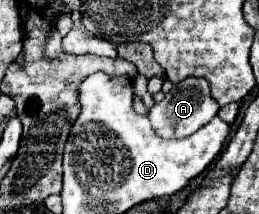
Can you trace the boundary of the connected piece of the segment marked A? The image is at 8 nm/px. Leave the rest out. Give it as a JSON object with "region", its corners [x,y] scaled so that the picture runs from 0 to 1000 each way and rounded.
{"region":[[[714,364],[707,383],[676,393],[660,430],[645,430],[637,458],[575,514],[575,551],[591,607],[622,645],[722,645],[776,589],[792,589],[838,533],[838,514],[846,495],[807,439],[807,393],[784,383],[784,364]]]}

